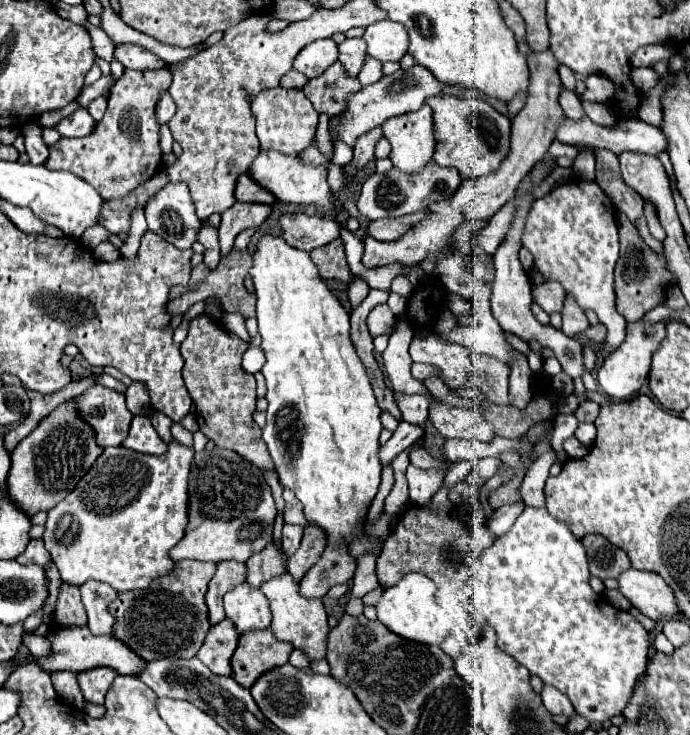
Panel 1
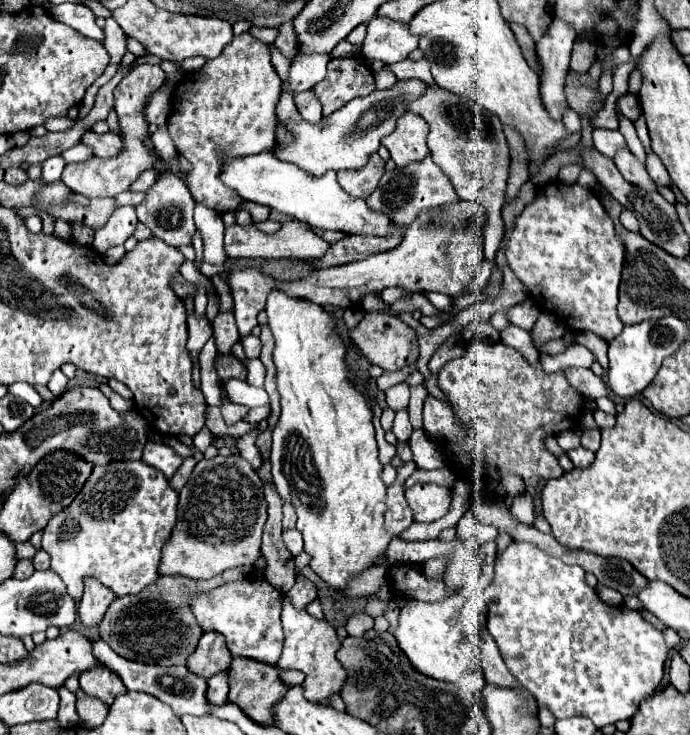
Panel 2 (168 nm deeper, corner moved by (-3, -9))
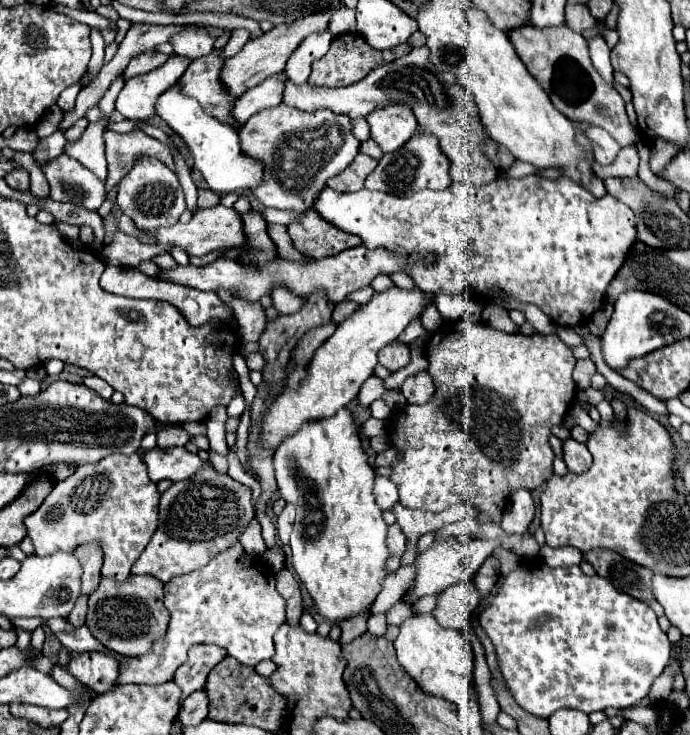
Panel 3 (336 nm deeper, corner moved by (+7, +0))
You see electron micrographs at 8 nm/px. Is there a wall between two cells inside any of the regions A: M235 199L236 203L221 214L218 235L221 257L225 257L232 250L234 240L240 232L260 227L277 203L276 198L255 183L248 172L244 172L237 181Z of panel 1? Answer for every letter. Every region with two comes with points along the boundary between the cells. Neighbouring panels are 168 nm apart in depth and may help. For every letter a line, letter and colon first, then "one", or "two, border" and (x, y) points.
A: two, border (237, 200), (255, 203), (272, 206)

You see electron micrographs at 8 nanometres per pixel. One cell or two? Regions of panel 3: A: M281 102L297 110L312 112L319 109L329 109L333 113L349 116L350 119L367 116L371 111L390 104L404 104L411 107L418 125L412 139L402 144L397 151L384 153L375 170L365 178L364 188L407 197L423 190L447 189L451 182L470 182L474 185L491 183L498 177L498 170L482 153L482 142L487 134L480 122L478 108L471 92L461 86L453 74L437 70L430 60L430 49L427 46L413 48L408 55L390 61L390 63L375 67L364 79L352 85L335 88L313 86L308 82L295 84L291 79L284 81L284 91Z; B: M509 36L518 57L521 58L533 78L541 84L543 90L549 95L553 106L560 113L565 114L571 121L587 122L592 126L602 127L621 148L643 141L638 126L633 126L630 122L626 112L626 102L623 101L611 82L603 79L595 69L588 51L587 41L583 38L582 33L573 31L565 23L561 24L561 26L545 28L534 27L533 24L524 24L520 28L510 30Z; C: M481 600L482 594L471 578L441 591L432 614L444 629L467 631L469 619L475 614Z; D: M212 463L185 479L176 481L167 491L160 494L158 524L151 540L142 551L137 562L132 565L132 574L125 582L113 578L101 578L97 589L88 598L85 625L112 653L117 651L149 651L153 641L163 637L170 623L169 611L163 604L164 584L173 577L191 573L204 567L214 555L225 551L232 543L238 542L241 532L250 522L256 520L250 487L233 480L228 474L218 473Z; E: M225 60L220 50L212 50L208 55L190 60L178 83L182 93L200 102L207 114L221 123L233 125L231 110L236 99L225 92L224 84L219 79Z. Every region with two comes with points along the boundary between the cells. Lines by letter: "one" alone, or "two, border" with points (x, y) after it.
A: two, border (418, 124), (433, 135), (437, 140), (440, 150), (449, 159), (449, 178), (452, 181)
B: one
C: one
D: two, border (132, 574), (151, 574), (163, 584)
E: one

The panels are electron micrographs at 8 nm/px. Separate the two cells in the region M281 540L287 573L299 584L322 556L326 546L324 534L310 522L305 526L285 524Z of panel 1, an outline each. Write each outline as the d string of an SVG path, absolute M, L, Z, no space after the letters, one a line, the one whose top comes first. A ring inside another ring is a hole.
M306 522L303 526L303 537L300 547L296 552L286 557L287 573L292 575L297 584L308 573L312 566L319 561L322 552L325 550L325 537L318 527L312 523Z
M285 524L282 529L281 544L285 556L292 555L296 552L297 547L300 547L300 542L303 537L303 526Z

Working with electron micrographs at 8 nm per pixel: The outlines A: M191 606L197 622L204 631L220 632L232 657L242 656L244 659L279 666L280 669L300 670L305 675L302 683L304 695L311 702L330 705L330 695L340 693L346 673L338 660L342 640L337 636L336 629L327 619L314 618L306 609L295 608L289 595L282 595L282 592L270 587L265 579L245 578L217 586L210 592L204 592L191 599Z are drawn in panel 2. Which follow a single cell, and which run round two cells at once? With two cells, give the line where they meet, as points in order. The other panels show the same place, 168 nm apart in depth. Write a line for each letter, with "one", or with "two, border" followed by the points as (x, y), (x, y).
A: two, border (282, 595), (279, 618), (283, 638), (282, 648), (276, 664)

